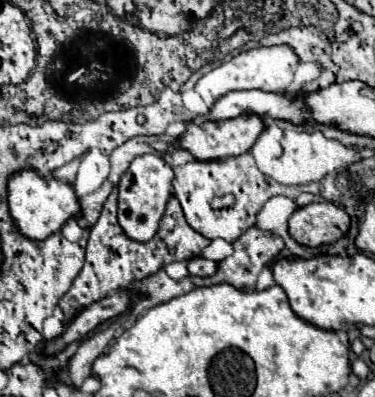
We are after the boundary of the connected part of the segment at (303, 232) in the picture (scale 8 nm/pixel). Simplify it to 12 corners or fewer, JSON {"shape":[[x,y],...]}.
{"shape":[[311,203],[289,219],[289,235],[305,245],[335,243],[349,215],[333,203]]}

